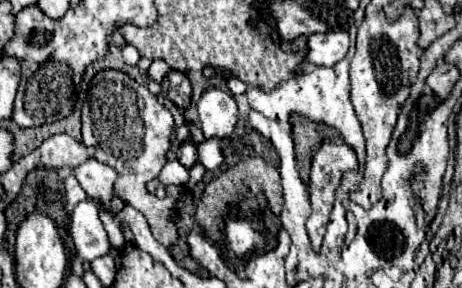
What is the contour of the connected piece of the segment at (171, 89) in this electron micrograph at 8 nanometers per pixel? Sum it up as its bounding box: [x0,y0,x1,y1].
[164,71,192,111]

